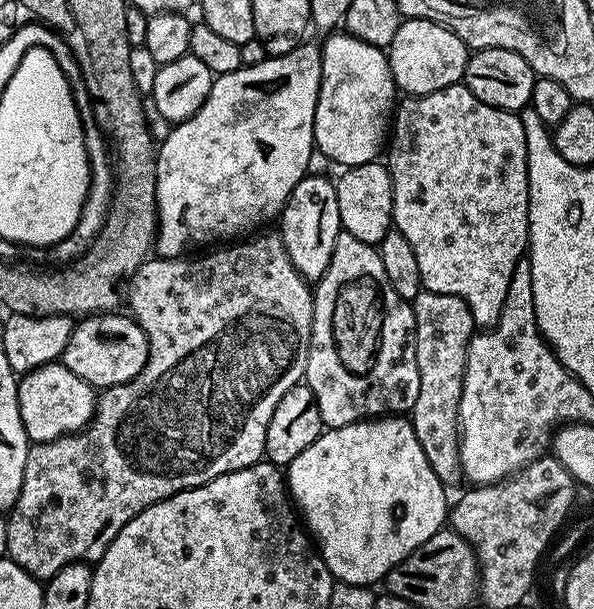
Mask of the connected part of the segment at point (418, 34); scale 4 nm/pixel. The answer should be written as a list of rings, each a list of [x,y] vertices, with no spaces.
[[[407,18],[400,23],[397,34],[393,34],[393,42],[385,53],[396,89],[407,96],[424,96],[462,81],[469,49],[467,43],[444,24]]]

